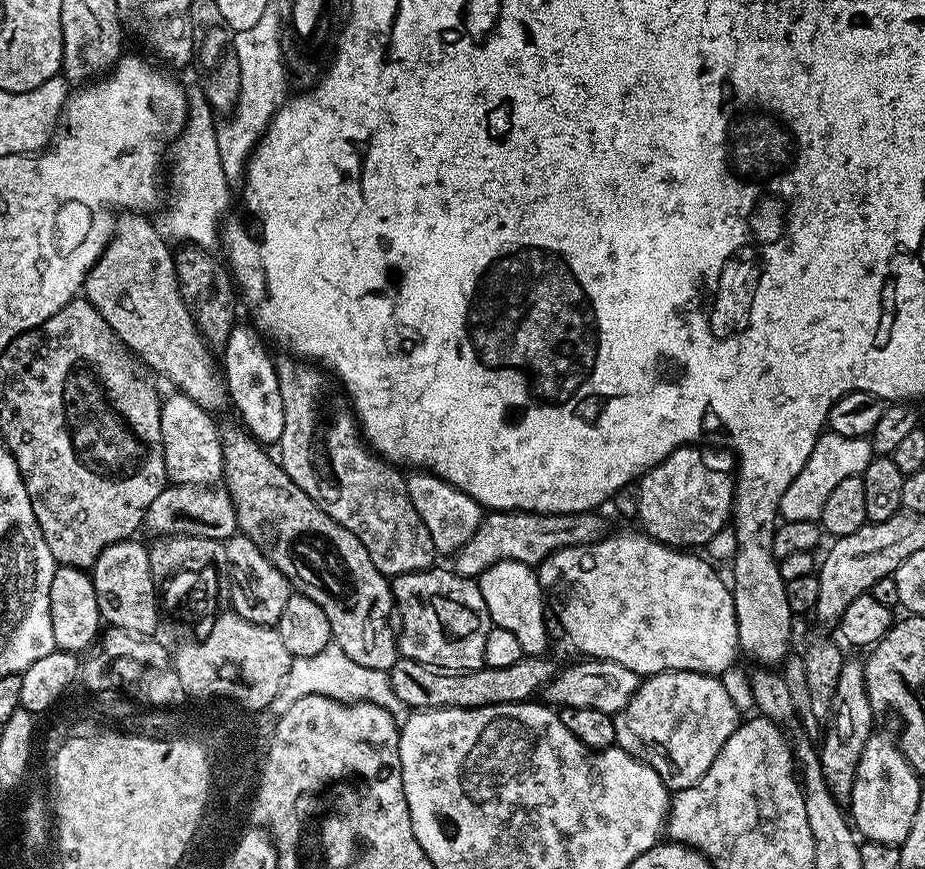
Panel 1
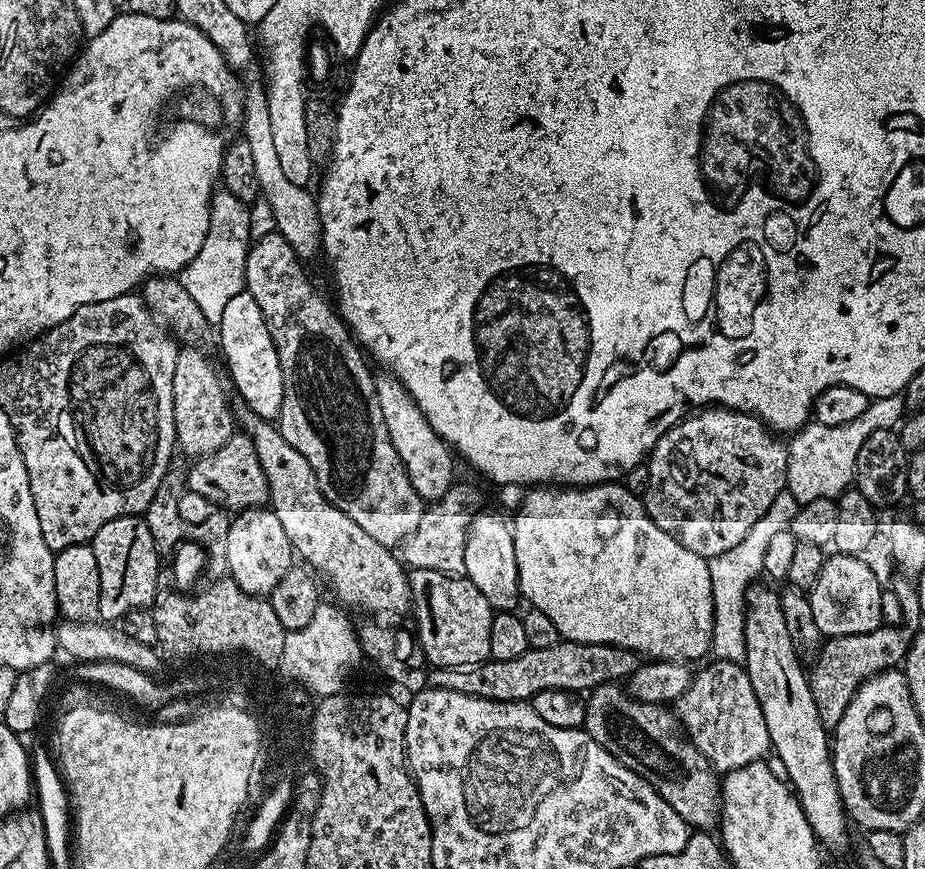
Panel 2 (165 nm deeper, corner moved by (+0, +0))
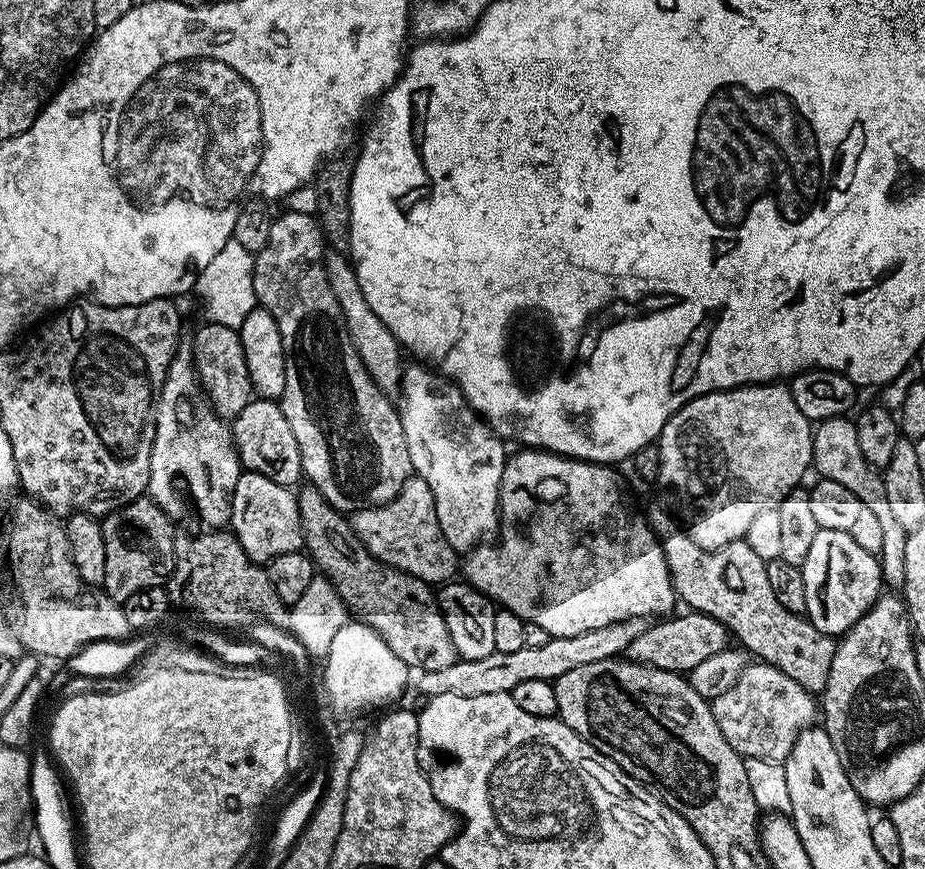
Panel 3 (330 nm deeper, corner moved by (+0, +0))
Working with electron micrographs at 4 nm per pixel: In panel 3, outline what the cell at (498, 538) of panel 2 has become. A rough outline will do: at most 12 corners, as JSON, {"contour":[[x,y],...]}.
{"contour":[[405,367],[412,471],[458,554],[500,523],[505,441],[449,377]]}

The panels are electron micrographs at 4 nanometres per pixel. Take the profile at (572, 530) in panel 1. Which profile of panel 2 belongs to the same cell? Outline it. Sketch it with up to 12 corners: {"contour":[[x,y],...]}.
{"contour":[[453,486],[403,542],[409,569],[464,576],[468,527],[481,507]]}

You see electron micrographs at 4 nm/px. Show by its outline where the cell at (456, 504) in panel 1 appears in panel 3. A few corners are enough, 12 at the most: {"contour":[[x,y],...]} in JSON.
{"contour":[[345,253],[325,255],[358,358],[395,397],[406,367],[400,343],[370,310]]}

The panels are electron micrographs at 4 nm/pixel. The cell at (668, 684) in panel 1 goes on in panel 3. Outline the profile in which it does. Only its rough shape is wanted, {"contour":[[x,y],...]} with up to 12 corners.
{"contour":[[764,661],[711,701],[745,759],[788,759],[813,693]]}

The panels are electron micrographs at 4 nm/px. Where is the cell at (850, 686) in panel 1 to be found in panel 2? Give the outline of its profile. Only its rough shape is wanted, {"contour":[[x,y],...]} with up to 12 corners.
{"contour":[[873,633],[825,639],[808,672],[814,702],[849,704],[905,649],[868,648]]}

